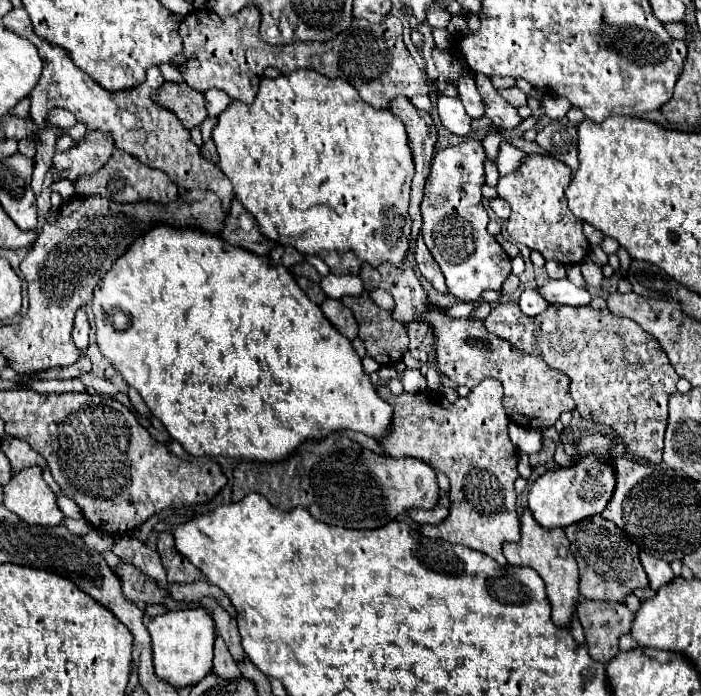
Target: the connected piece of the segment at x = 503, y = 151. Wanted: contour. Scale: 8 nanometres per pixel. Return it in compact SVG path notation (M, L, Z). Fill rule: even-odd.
M503 142L503 144L499 146L499 154L497 154L497 160L495 160L497 170L499 170L499 176L513 172L513 170L517 168L519 160L523 160L523 154L525 154L523 150L515 148L515 146L509 144L509 142Z

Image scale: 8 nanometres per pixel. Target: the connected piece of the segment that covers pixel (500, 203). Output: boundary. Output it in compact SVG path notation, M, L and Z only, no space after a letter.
M493 198L493 200L491 200L491 208L493 208L493 212L495 212L499 218L503 218L503 220L507 220L509 214L511 214L511 206L509 206L505 200L501 200L501 198Z

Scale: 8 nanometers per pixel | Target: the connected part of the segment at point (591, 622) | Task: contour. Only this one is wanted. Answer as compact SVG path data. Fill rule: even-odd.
M579 596L577 614L585 630L591 658L607 664L619 654L619 636L629 632L633 612L619 602L611 604Z

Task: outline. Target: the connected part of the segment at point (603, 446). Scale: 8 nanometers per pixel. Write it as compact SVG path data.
M601 432L581 436L573 442L573 446L577 448L575 464L547 470L533 482L529 490L529 510L543 528L565 528L589 516L601 514L607 508L617 482L615 468L611 468L609 464L611 450L617 446L615 442L617 440L613 436L607 438L607 434Z

